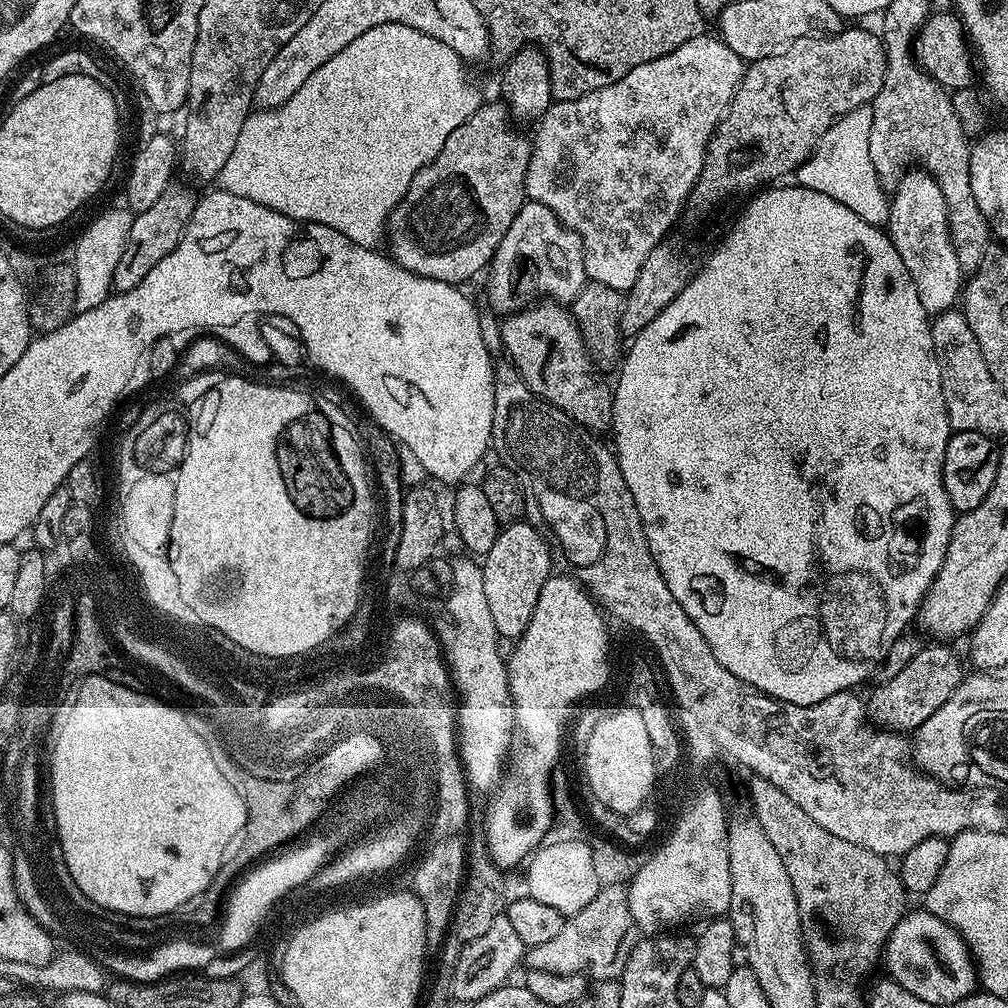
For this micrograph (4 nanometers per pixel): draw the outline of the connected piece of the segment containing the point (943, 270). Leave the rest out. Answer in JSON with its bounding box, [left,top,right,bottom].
[886,170,966,317]

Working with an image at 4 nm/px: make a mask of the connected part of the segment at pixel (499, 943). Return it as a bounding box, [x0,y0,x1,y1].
[450,915,525,1002]

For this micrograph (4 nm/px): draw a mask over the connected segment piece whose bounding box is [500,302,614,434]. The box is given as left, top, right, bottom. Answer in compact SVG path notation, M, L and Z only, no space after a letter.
M537 302L521 311L511 313L500 328L500 340L508 351L511 367L520 375L525 386L548 404L554 405L560 412L565 412L572 423L593 433L604 434L612 426L613 389L599 376L597 365L592 363L592 355L584 345L580 328L571 311L563 304L555 302Z

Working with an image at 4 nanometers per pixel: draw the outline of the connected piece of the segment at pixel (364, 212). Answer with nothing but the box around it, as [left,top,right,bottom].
[218,24,482,248]

